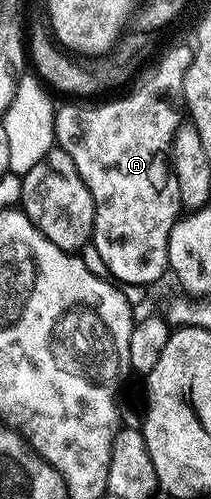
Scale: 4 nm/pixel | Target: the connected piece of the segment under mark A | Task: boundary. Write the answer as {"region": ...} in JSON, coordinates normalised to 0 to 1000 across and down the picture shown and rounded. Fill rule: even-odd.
{"region":[[[844,88],[848,92],[810,92],[773,110],[739,114],[654,150],[649,162],[616,174],[588,196],[545,196],[531,204],[488,204],[474,212],[412,214],[412,208],[374,208],[393,212],[280,212],[261,224],[261,283],[275,299],[299,301],[346,321],[346,329],[365,329],[365,345],[384,353],[384,361],[403,361],[403,377],[422,377],[422,385],[441,393],[441,409],[450,411],[450,465],[441,471],[441,495],[469,507],[469,517],[488,523],[488,533],[512,541],[502,547],[521,551],[550,567],[588,565],[592,569],[659,571],[682,577],[711,575],[711,565],[735,565],[777,547],[796,547],[791,499],[801,497],[801,465],[820,457],[820,449],[839,443],[839,429],[791,421],[810,417],[744,417],[744,345],[754,345],[754,325],[763,321],[801,321],[810,307],[810,283],[848,246],[858,242],[858,214],[872,210],[867,170],[877,168],[877,144],[896,136],[896,128],[924,110],[919,98],[886,88]]]}

